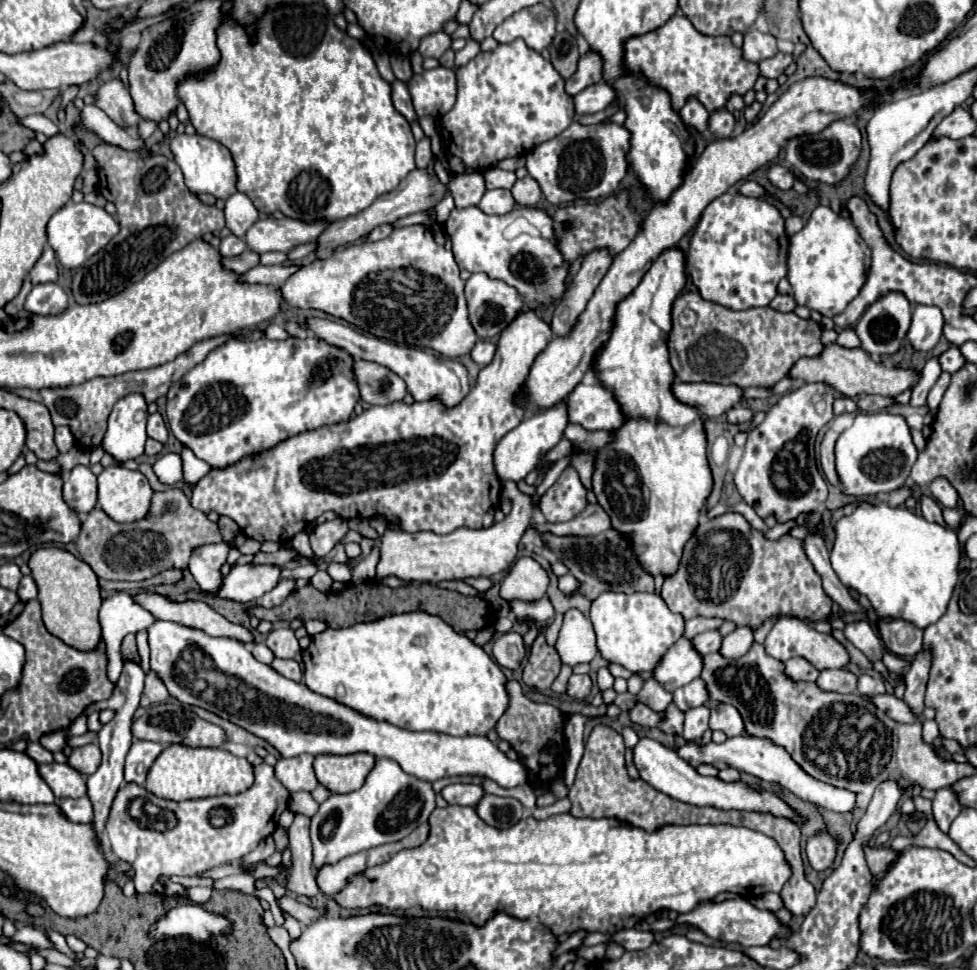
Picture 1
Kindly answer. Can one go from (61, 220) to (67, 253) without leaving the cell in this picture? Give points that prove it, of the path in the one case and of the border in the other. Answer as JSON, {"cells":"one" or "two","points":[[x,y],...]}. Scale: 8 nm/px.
{"cells":"one","points":[[61,237]]}

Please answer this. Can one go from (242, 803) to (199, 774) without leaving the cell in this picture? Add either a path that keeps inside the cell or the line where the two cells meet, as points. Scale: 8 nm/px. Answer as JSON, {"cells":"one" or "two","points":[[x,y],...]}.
{"cells":"two","points":[[143,786],[150,793],[162,799],[172,801],[187,801],[225,794],[237,795],[253,785],[253,767]]}

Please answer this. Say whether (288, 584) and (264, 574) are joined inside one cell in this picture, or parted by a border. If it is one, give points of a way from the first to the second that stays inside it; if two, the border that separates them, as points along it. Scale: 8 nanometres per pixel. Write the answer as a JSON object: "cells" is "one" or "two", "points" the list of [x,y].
{"cells":"two","points":[[260,601],[262,595],[274,589],[274,587],[276,587],[276,585],[278,584],[278,581],[280,581],[281,579]]}

